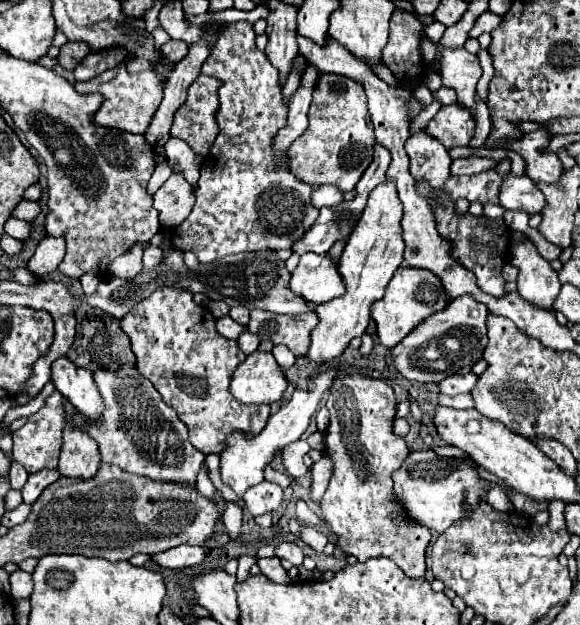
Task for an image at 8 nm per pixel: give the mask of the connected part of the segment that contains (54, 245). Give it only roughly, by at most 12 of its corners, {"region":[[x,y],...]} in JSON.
{"region":[[63,238],[41,240],[27,270],[41,282],[65,254]]}

